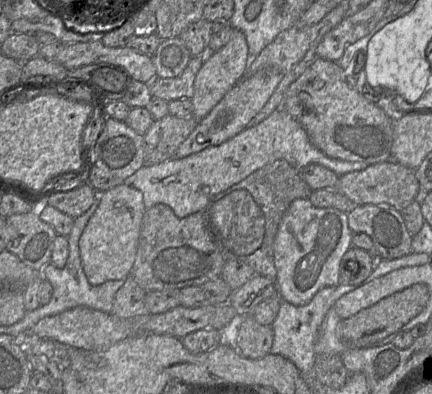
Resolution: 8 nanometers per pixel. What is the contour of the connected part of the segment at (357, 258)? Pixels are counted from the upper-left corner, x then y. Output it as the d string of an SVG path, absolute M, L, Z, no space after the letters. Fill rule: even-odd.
M351 246L340 262L340 284L362 284L373 271L377 259L367 251Z

